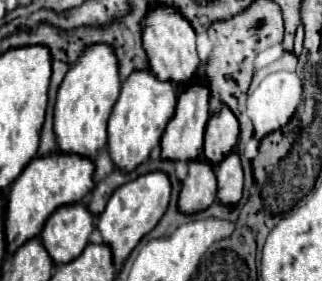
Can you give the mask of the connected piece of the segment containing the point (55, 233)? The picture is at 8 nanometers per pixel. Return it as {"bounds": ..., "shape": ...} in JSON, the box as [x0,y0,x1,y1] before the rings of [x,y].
{"bounds":[41,203,95,263],"shape":[[[71,203],[57,209],[41,231],[41,241],[55,263],[69,263],[89,243],[95,215],[85,203]]]}

